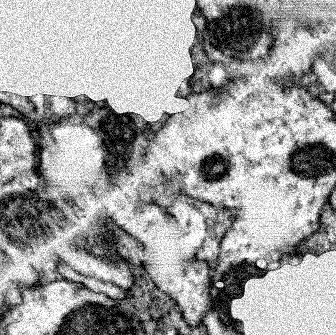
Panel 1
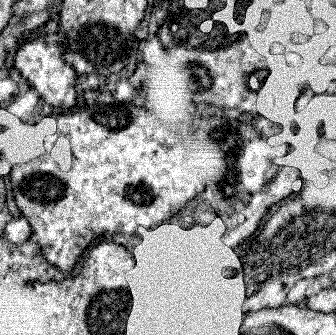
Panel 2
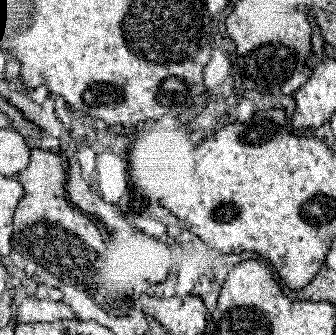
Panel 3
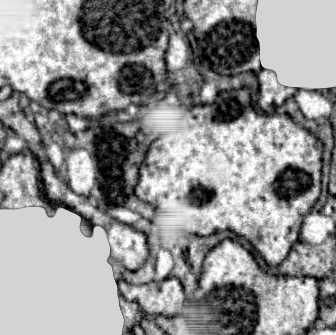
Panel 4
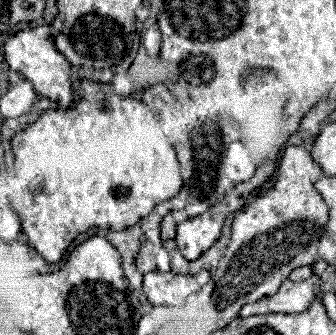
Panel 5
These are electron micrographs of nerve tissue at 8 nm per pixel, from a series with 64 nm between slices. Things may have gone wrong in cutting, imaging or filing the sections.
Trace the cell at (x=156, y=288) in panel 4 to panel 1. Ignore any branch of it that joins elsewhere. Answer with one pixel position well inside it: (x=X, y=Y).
(x=189, y=282)

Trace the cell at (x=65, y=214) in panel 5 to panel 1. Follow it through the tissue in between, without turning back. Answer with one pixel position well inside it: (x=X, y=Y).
(x=237, y=142)

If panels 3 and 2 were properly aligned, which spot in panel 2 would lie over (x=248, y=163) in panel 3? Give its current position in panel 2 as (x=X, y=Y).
(x=114, y=143)

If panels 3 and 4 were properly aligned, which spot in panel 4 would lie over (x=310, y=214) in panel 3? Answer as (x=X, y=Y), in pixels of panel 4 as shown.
(x=280, y=192)

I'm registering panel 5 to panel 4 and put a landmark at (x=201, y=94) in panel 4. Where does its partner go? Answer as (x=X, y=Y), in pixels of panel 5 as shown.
(x=132, y=88)

